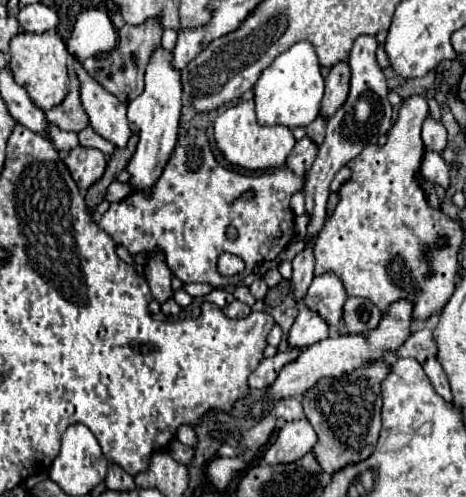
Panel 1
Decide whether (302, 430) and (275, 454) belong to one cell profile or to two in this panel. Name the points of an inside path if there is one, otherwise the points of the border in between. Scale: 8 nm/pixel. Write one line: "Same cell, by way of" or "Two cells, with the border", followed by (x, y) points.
Same cell, by way of (300, 440), (273, 451)

